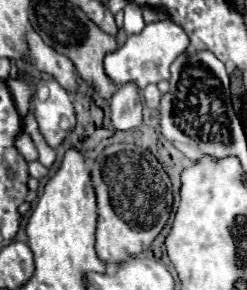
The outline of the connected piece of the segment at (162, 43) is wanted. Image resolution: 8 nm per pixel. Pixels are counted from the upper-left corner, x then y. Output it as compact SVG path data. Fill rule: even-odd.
M170 19L158 21L158 23L152 23L152 25L146 25L146 29L142 33L130 35L124 47L106 55L104 69L106 69L108 77L118 87L122 87L126 83L136 83L138 91L142 91L150 83L168 81L170 79L170 63L178 55L182 55L186 47L188 47L188 35L184 35L184 29L180 25L172 23Z

